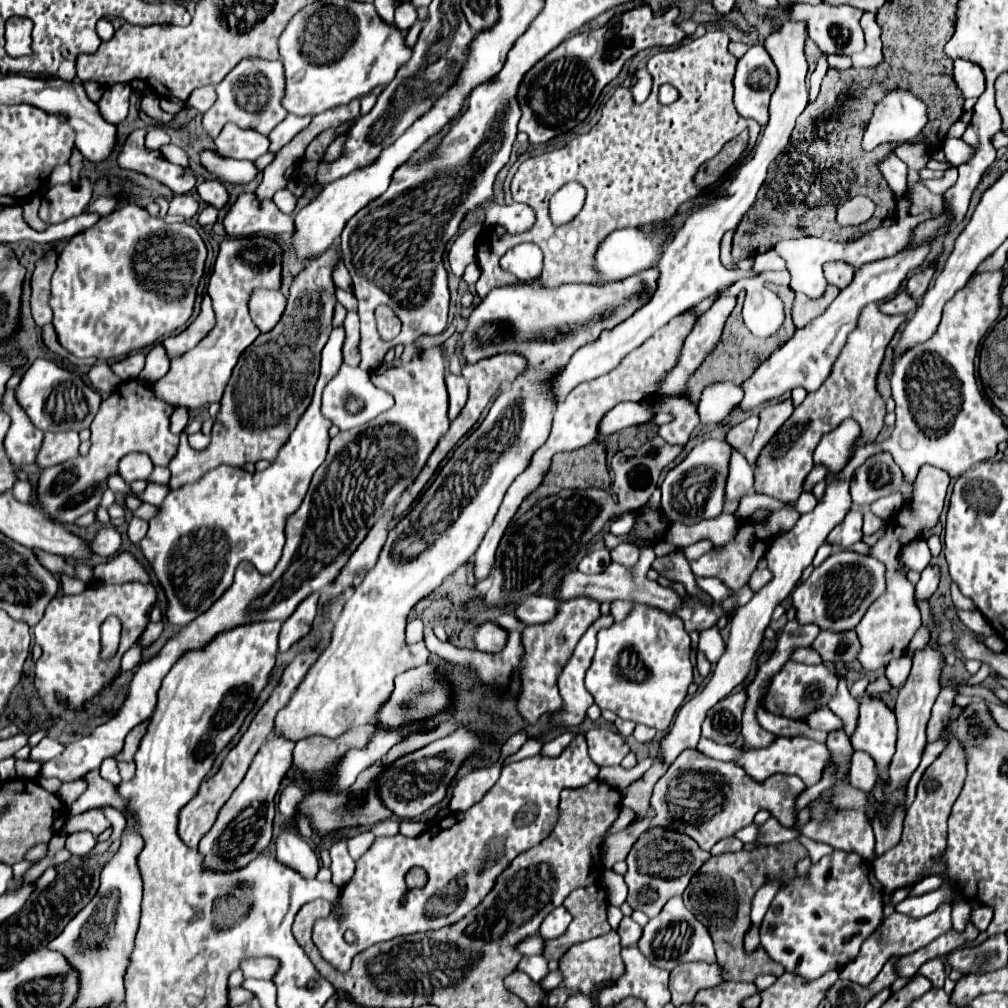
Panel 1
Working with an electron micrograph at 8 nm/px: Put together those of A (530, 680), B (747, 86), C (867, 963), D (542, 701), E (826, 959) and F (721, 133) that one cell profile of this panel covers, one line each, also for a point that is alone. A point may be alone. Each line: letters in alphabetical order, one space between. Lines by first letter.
A D
B
C
E
F

